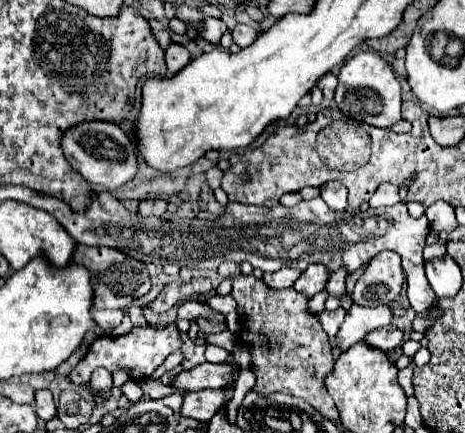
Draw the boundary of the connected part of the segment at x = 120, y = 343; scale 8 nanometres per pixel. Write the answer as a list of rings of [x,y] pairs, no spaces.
[[[175,322],[168,323],[166,327],[132,327],[132,331],[128,335],[120,335],[120,337],[98,337],[88,353],[80,359],[80,363],[72,369],[72,373],[68,375],[68,379],[72,383],[78,383],[78,385],[88,385],[90,383],[90,375],[94,369],[98,367],[104,367],[108,371],[118,371],[118,369],[124,369],[130,377],[134,379],[144,379],[144,377],[150,377],[152,371],[156,367],[160,367],[166,357],[174,351],[178,351],[182,347],[182,340],[180,333]]]

